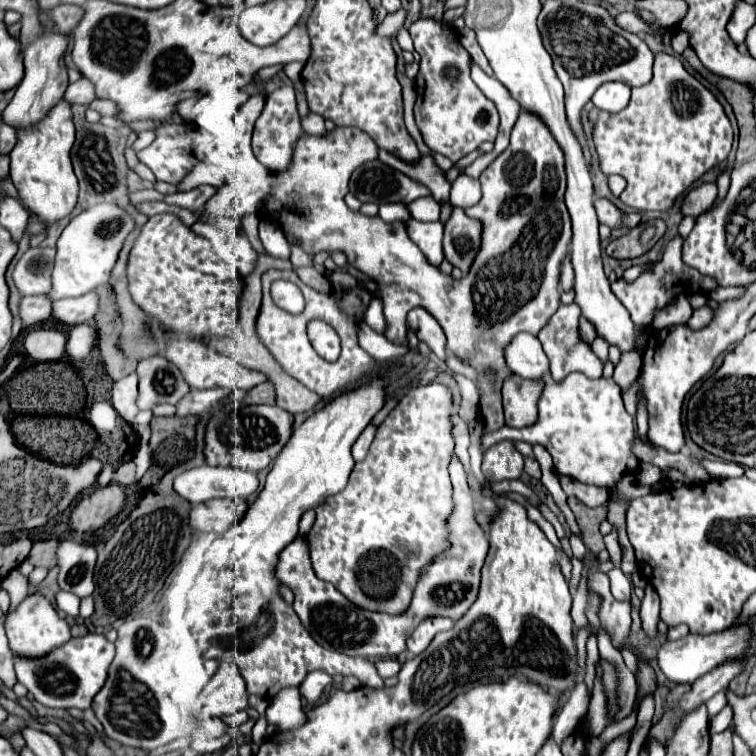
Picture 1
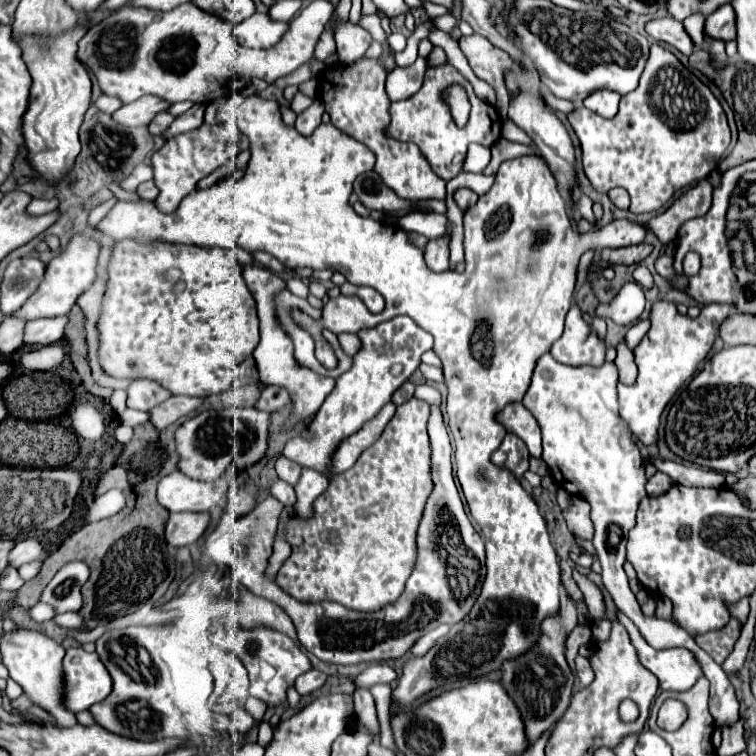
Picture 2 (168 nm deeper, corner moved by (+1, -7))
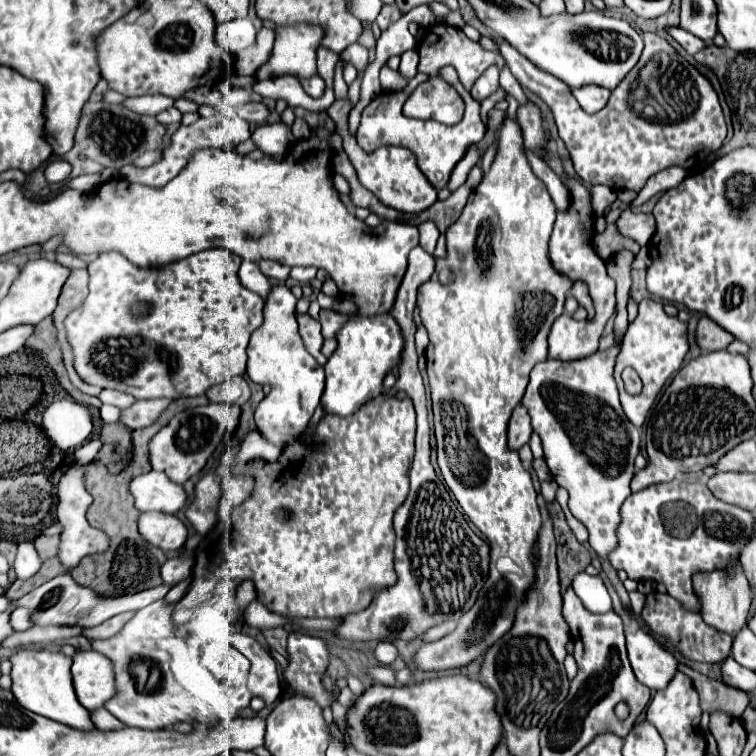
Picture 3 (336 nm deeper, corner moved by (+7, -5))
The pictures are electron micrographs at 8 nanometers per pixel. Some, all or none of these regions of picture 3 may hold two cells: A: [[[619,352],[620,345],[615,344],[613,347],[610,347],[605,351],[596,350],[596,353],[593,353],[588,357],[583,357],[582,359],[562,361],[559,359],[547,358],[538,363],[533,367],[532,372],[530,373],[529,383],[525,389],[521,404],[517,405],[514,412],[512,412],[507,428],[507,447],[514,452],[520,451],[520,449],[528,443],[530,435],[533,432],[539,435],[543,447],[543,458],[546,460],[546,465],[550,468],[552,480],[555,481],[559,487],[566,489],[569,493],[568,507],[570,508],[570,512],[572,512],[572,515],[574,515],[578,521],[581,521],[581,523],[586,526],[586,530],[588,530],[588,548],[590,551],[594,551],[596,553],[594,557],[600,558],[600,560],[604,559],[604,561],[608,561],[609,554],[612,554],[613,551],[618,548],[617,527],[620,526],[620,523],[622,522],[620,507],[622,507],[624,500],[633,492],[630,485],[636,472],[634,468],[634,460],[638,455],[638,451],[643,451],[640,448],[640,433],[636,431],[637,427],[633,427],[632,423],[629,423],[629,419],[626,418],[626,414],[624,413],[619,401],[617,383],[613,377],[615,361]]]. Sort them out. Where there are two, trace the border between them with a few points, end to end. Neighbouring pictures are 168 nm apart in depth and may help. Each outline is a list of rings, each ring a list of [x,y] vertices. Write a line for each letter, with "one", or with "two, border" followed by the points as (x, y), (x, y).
A: two, border (521, 403), (527, 412), (533, 431)

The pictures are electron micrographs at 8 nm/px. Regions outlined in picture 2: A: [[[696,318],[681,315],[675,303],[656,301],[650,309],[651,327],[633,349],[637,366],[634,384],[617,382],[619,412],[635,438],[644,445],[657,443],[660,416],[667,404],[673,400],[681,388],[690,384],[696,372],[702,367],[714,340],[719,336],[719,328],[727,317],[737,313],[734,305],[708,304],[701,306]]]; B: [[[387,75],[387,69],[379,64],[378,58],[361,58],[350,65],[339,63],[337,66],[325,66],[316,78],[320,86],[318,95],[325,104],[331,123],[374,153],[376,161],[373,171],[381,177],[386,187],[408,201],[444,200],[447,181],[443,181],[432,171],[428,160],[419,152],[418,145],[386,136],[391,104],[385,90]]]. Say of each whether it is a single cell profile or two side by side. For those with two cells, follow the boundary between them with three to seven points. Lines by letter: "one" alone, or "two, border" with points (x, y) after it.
A: one
B: one

